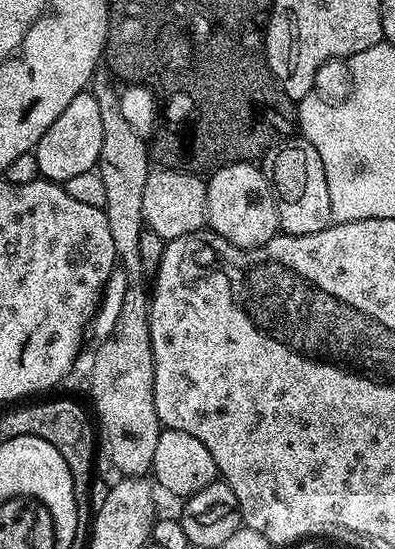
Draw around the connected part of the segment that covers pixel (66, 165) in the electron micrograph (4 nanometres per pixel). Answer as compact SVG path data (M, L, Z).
M82 92L59 112L55 124L43 132L38 140L35 153L39 160L39 175L44 181L65 183L79 176L82 172L94 169L100 158L102 147L102 117L99 114L99 105L95 96L90 92Z

